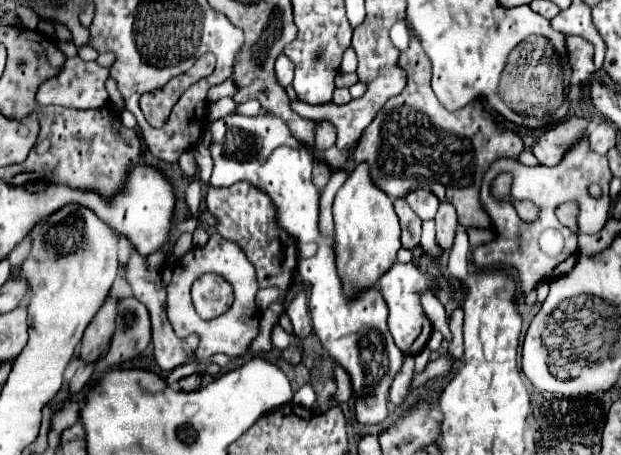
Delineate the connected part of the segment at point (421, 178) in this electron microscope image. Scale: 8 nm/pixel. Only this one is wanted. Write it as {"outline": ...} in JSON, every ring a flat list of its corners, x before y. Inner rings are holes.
{"outline":[[414,36,408,50,400,54,398,64,406,70,408,84,382,106,372,124,362,132,354,148,354,162,368,164,372,182,390,198,404,198,412,190,426,188,440,200,452,202,464,226,492,230,490,218,480,204,480,182,484,170,494,160,516,158,524,150,520,136,496,120,480,98,458,112,448,112,440,106,430,88,430,58]]}

